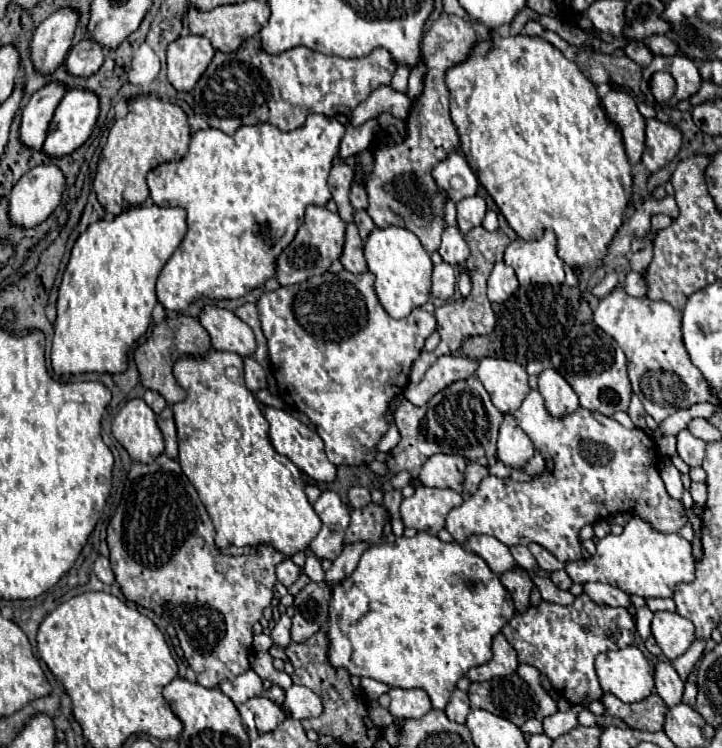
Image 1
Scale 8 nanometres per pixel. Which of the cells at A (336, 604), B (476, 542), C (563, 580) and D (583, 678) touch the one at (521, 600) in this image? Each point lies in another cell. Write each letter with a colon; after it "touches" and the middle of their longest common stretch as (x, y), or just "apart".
A: touches (508, 592)
B: touches (508, 570)
C: apart
D: touches (524, 610)

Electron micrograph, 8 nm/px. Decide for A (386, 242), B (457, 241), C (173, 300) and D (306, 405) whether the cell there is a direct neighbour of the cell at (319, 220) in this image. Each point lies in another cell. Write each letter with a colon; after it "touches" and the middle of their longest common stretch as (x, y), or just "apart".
A: apart
B: apart
C: touches (295, 234)
D: touches (304, 281)

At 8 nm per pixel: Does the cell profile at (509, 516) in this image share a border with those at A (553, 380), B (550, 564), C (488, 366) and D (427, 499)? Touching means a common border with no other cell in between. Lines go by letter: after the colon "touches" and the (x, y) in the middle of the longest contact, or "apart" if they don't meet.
A: touches (548, 411)
B: touches (547, 549)
C: touches (521, 404)
D: touches (450, 511)

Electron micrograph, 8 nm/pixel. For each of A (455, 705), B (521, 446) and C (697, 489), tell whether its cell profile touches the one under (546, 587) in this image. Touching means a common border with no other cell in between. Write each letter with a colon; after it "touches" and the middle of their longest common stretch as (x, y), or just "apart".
A: apart
B: apart
C: apart

